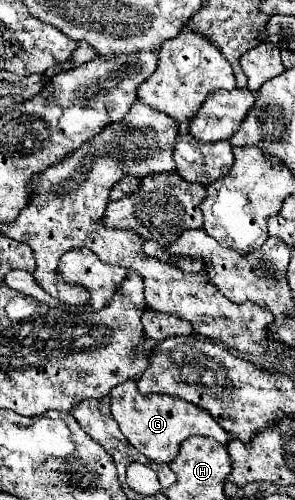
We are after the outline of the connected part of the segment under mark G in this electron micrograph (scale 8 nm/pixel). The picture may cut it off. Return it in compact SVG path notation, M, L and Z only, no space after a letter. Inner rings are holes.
M133 379L111 389L111 415L119 423L121 433L145 455L177 455L181 443L191 435L211 437L221 445L227 445L229 441L229 433L209 411L203 411L201 407L183 399L175 399L171 395L141 395L137 389L137 381Z

